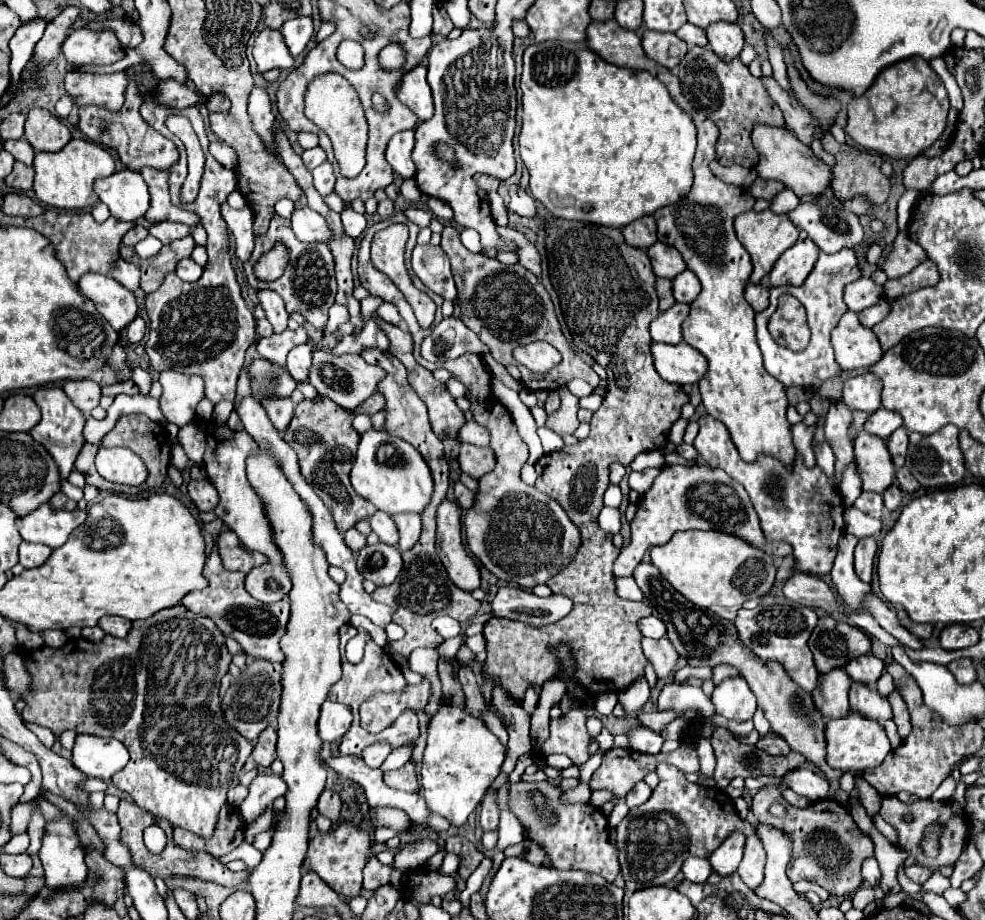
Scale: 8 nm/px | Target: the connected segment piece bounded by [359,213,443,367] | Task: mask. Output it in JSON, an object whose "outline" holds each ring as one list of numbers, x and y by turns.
{"outline":[[393,213,391,217,387,217,385,221,381,221,381,223,375,223,373,227,369,227,367,229,367,233,365,233,365,237,361,239,361,247,359,247,359,281,361,281,361,285,371,293,371,295,377,295,377,297,381,297,383,301,389,301,389,303,393,303,397,309,399,309,399,315,403,317,403,321,407,323,407,329,409,329,409,333,413,335,413,355,415,355,415,359,417,359,417,363,419,365,423,365,423,367,431,367,431,363,429,361,425,361,425,359,421,359,421,355,419,355,419,345,421,345,421,339,423,337,427,337,429,335,429,329,423,329,419,323,417,323,417,319,415,319,415,315,413,315,413,309,411,309,411,305,405,301,405,297,403,297,403,293,393,285,393,281,387,277,387,275,383,275,381,271,377,271,375,267,373,267,373,263,371,263,371,259,369,259,369,247,371,247,371,239,373,239,373,235,377,233,377,231,381,231,381,229,385,229,385,227,389,227,389,225,393,225,393,223,403,223,403,225,407,225,409,227,409,241,407,241,407,251,405,251,405,265,407,271,409,271,409,275,411,275,411,279,413,279,413,285,417,287,417,289,421,289,421,291,427,291,427,295,435,301,435,305,437,305,437,315,435,315,435,323,439,323,441,321,441,303,443,303,443,297,441,295,437,295,437,293,433,293,429,287,425,287,423,283,421,283,421,279,413,273,413,269,411,267,411,256,413,247,417,245,417,233,419,233,419,227,415,225,415,223,411,223,411,221,407,221,407,217,403,215,403,213]]}

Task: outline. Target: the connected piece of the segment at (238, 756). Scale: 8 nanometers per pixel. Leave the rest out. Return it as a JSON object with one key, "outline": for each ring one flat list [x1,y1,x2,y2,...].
{"outline":[[175,605,157,611,151,619,135,621,125,639,111,635,99,643,71,639,61,649,43,647,25,653,25,663,33,675,33,691,25,697,27,707,21,713,25,723,49,727,53,735,73,729,121,741,131,759,113,775,113,785,129,793,141,809,167,819,171,825,205,839,213,835,217,813,227,791,239,785,239,773,253,751,253,743,223,719,219,687,221,677,229,671,231,653,225,647,225,635,211,619]]}

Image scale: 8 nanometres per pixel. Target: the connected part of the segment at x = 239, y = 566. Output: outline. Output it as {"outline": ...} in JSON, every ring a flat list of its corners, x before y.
{"outline":[[223,531,215,539,217,553,223,561,223,567,229,571,243,571,249,573,257,563,249,549,241,549,241,541,233,531]]}

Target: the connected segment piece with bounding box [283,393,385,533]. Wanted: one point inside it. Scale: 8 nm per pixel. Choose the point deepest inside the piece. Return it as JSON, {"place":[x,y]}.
{"place":[321,433]}

